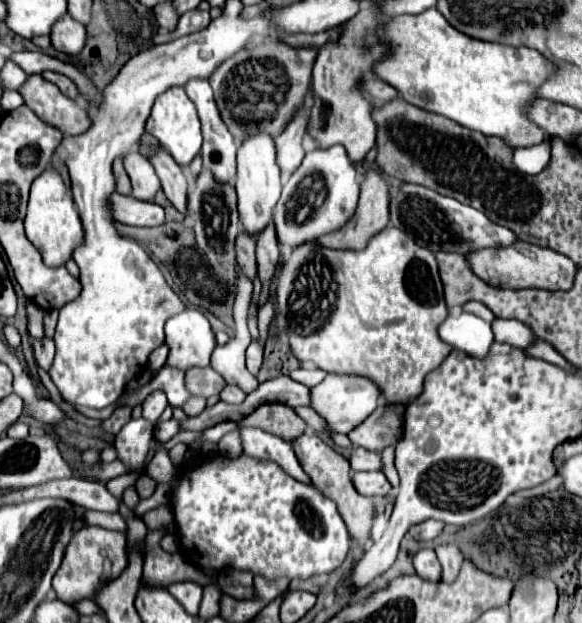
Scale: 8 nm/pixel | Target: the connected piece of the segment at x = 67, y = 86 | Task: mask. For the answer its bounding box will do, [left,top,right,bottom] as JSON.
[43,71,79,99]

